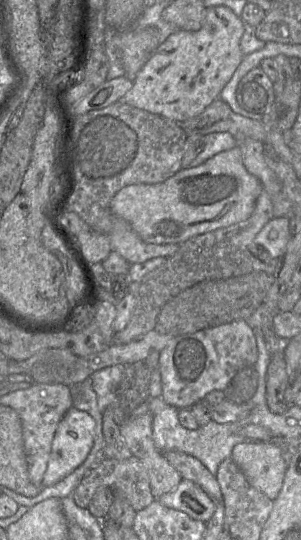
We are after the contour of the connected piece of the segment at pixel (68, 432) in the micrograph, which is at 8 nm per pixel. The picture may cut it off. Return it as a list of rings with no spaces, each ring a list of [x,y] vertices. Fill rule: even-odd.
[[[70,408],[56,429],[43,477],[43,486],[52,486],[79,467],[92,449],[96,422],[87,412]]]

